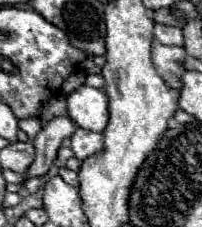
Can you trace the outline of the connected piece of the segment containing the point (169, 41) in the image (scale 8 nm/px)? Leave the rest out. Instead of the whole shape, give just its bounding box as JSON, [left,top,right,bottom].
[154,25,182,45]

